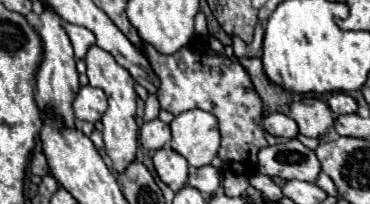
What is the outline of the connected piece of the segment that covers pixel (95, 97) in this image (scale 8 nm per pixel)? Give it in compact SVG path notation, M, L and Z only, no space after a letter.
M92 85L80 87L80 91L74 99L74 115L80 121L90 121L90 123L100 121L106 107L108 107L108 103L106 103L104 91L100 91L98 87L92 87Z

